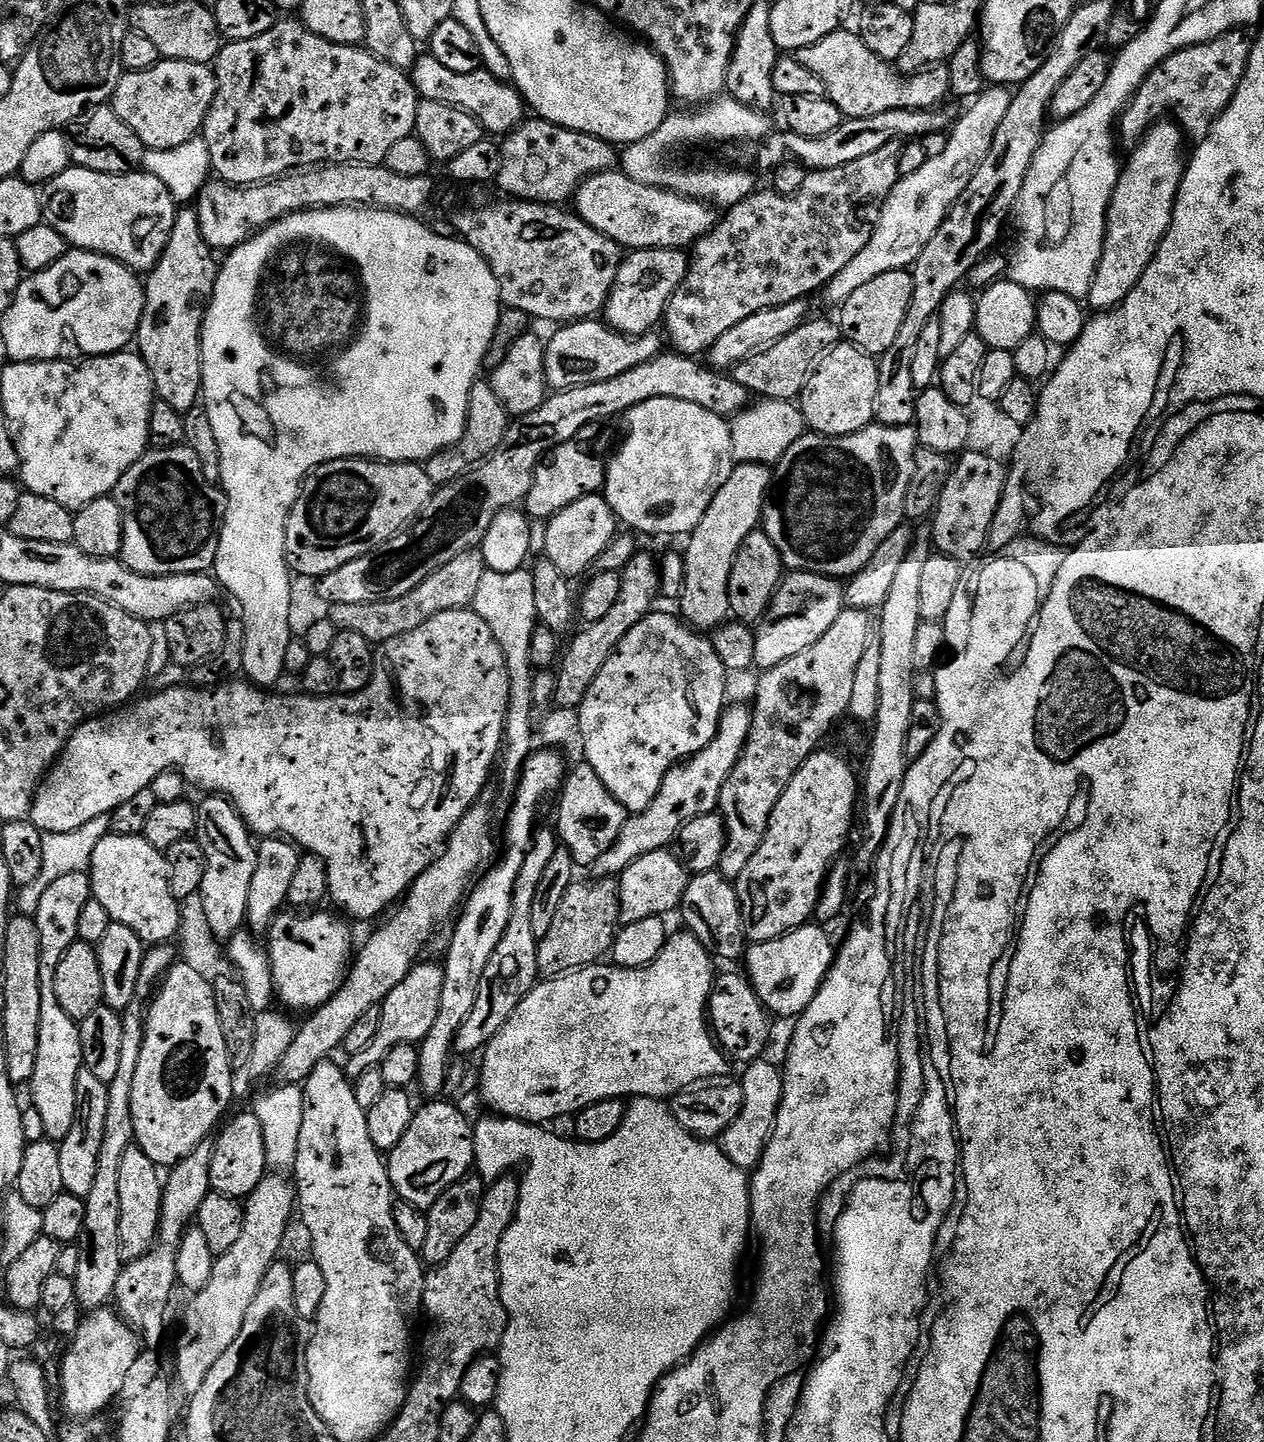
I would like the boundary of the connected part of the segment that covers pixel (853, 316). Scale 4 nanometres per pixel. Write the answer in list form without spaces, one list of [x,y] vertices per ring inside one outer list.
[[[911,271],[878,274],[878,278],[866,282],[866,286],[861,286],[859,290],[854,290],[854,294],[850,294],[850,298],[846,298],[846,302],[839,305],[838,323],[843,339],[855,348],[861,348],[869,356],[883,356],[886,350],[890,350],[894,338],[898,338],[898,329],[906,318],[906,310],[910,310],[913,294]]]

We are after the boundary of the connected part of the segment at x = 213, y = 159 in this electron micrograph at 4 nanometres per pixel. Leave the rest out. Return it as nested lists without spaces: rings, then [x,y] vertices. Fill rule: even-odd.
[[[280,18],[266,34],[258,34],[258,38],[246,38],[225,43],[214,61],[216,74],[216,93],[214,102],[206,114],[206,122],[202,129],[202,138],[210,150],[210,162],[213,173],[226,184],[234,184],[238,188],[251,188],[253,184],[266,184],[270,180],[278,180],[297,170],[307,170],[313,166],[329,164],[375,164],[383,165],[386,154],[402,138],[413,135],[416,130],[416,115],[421,97],[413,86],[409,73],[403,68],[396,68],[379,60],[367,47],[354,44],[335,44],[318,34],[314,34],[306,25],[296,18]]]

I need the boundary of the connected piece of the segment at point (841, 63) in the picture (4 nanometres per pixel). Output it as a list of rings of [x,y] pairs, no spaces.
[[[848,31],[826,34],[822,42],[814,42],[814,46],[806,46],[794,53],[799,64],[806,66],[814,78],[822,81],[824,95],[834,102],[834,106],[838,106],[838,110],[842,110],[847,119],[870,118],[874,114],[886,114],[886,110],[899,108],[934,108],[943,105],[947,101],[944,99],[949,99],[952,87],[947,67],[926,68],[922,72],[915,72],[913,76],[903,76],[889,61],[878,58],[878,54],[874,54],[874,50],[870,50],[870,46],[866,46],[866,42],[862,42],[855,31]]]

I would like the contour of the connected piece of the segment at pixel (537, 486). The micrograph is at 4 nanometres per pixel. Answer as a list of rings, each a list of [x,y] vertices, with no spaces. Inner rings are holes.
[[[587,424],[580,432],[579,438],[558,445],[550,458],[536,467],[536,476],[532,479],[528,497],[522,501],[527,515],[533,521],[547,522],[554,514],[558,514],[558,510],[566,510],[566,506],[578,502],[578,498],[597,495],[603,489],[605,461],[596,460],[591,446],[584,441],[594,439],[596,431],[598,431],[597,425]]]

